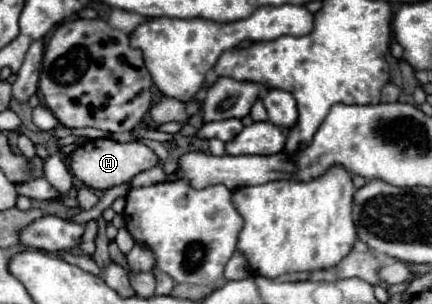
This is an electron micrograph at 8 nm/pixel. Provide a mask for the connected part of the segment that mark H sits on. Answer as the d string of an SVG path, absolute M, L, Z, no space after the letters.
M110 137L106 139L94 139L94 141L86 141L84 145L80 145L72 155L70 155L70 161L72 161L72 173L88 187L92 189L100 189L100 191L106 191L110 187L116 187L116 185L124 185L124 183L130 183L134 175L146 171L146 169L152 169L158 165L158 157L156 153L146 147L144 143L140 141L132 141L132 143L118 143Z

